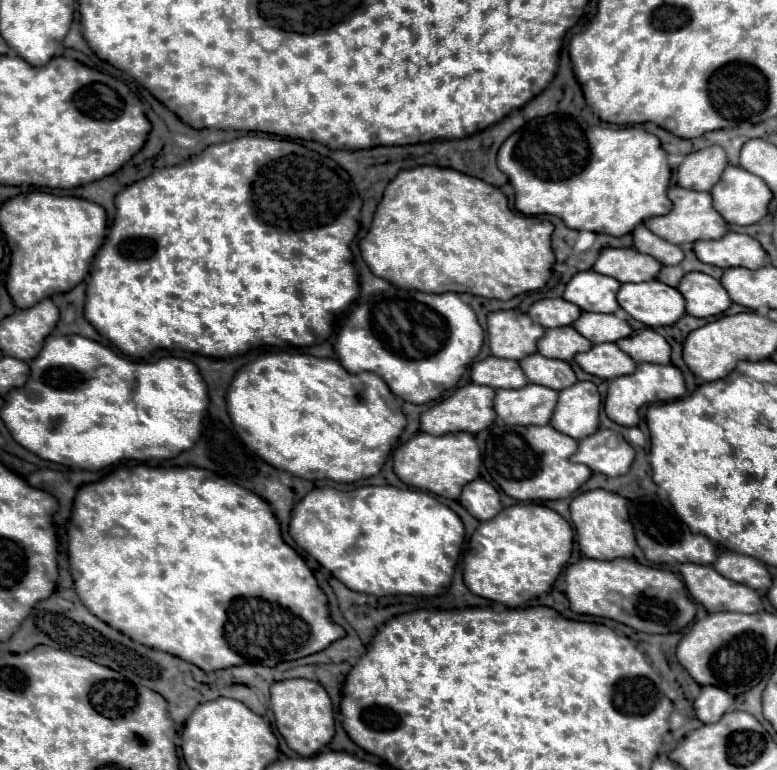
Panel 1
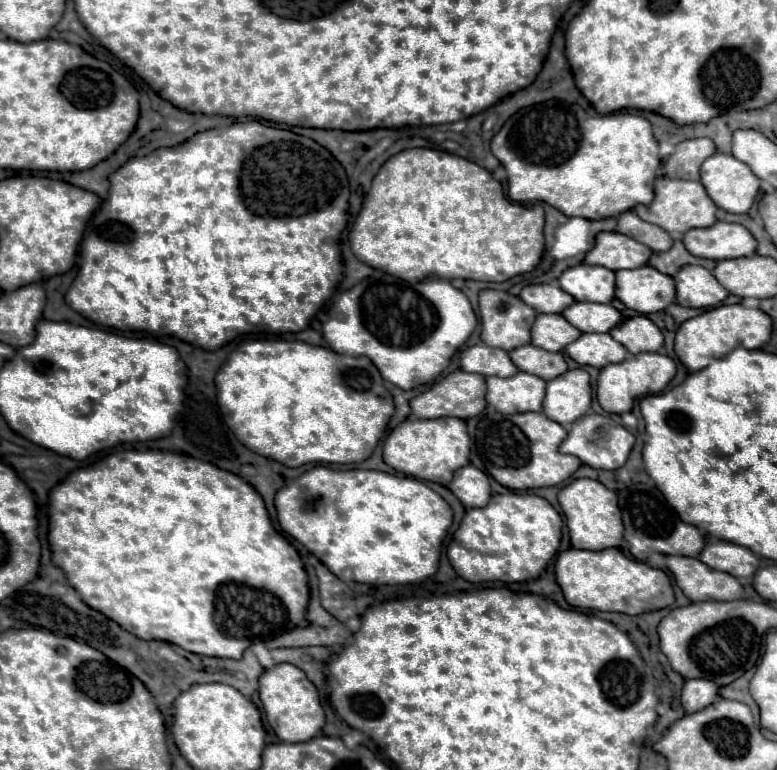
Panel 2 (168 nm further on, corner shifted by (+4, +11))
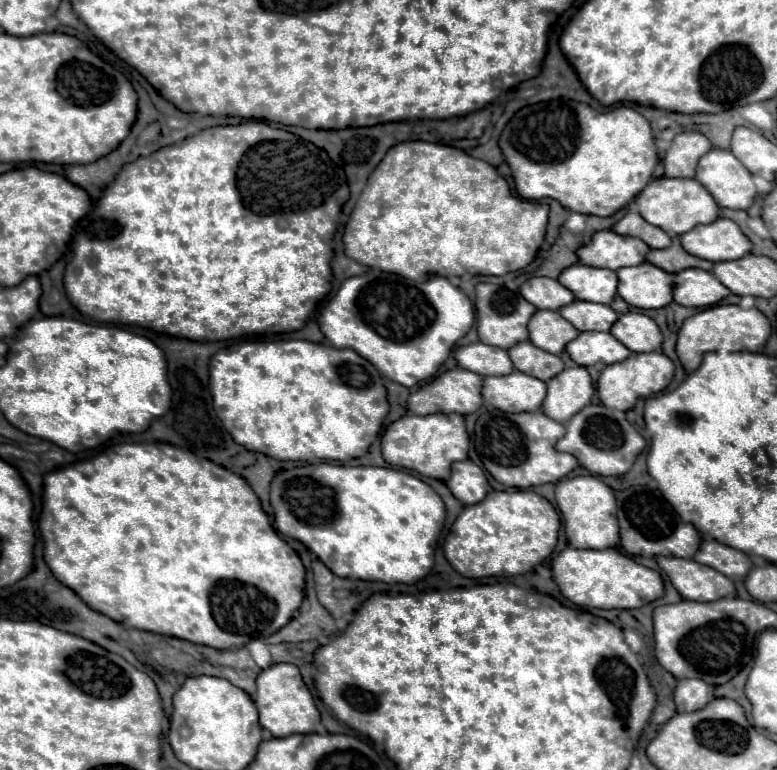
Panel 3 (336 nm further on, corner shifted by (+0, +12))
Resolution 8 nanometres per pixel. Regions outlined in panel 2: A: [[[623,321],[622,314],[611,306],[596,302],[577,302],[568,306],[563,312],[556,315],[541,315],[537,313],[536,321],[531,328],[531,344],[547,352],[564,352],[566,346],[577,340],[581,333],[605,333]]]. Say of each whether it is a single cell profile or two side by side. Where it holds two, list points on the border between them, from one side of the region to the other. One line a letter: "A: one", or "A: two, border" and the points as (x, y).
A: two, border (561, 312), (570, 322), (581, 332)

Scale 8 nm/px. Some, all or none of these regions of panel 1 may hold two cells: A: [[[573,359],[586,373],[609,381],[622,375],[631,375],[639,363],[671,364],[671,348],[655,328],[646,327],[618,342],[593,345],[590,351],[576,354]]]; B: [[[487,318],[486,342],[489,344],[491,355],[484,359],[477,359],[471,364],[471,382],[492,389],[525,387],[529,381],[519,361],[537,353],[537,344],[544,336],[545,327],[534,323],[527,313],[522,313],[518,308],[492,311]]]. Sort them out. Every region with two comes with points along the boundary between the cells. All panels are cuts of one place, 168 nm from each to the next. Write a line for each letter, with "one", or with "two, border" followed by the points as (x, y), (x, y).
A: two, border (615, 344), (626, 353), (637, 363)
B: two, border (490, 355), (512, 358), (518, 361)

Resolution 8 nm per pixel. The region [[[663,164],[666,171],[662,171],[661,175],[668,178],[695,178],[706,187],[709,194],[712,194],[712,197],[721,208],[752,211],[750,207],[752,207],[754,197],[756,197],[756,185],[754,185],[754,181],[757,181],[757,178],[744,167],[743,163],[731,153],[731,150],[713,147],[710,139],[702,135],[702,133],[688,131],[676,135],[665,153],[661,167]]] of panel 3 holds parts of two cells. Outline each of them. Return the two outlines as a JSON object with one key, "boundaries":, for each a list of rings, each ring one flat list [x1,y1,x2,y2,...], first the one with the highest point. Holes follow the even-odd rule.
{"boundaries":[[[693,131,679,133,679,135,674,137,671,145,669,145,665,157,661,162,661,167,664,164,664,169,666,169,666,171,662,171,661,175,668,178,695,178,697,163,711,149,713,149,712,142,708,137,702,135,702,133]],[[713,147,708,151,697,163,695,179,706,187,721,208,752,211,750,207,756,197,754,181,757,181,757,178,744,167,731,150]]]}

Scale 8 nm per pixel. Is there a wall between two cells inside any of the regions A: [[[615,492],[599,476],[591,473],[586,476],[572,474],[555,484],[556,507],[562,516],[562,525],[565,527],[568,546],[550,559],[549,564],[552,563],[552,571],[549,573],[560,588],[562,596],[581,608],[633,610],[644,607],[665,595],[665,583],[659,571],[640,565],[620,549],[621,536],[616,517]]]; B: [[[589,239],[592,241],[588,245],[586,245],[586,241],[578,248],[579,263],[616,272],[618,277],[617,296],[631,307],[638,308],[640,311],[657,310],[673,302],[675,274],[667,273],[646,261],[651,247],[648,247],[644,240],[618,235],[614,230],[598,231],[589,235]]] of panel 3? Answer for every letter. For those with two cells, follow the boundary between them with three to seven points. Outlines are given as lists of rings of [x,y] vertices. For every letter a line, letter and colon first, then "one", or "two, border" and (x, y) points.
A: two, border (568, 546), (581, 549), (602, 549), (608, 547), (619, 549)
B: two, border (645, 261), (632, 266), (621, 266), (615, 271)

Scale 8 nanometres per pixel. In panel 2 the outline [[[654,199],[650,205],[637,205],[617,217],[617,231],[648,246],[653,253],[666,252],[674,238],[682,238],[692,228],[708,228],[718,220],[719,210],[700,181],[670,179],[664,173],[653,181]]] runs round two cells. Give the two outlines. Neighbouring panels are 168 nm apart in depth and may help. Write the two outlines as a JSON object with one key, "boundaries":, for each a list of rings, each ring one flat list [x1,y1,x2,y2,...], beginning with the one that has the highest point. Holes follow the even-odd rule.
{"boundaries":[[[660,173,653,181,653,189,654,199,650,205,637,205,633,210,644,222,663,228,673,238,682,238,692,228,708,228,718,220,719,210,700,181,670,179]],[[633,209,618,215,615,231,645,244,653,253,666,252,673,246,674,238,671,234,663,228,644,222]]]}

